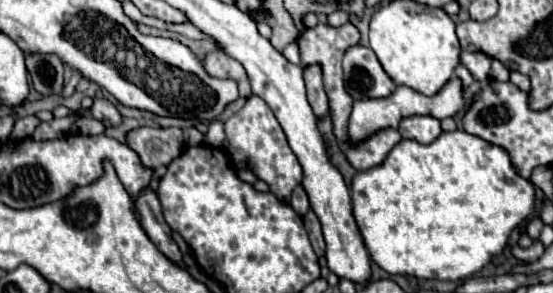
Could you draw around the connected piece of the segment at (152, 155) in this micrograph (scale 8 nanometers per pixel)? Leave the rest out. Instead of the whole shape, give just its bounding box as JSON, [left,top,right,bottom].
[129,127,183,169]

